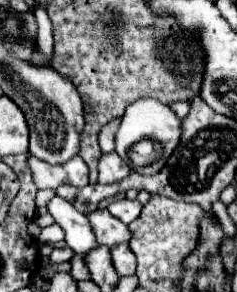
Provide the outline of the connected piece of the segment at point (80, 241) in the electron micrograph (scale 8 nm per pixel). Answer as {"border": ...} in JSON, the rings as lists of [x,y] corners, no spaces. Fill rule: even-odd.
{"border":[[[54,195],[54,199],[50,199],[50,203],[48,203],[48,211],[54,217],[54,221],[64,229],[66,245],[74,253],[84,257],[86,251],[90,251],[92,247],[98,245],[86,215],[76,211],[74,207],[70,207],[70,203],[66,199],[62,199],[60,195]]]}

